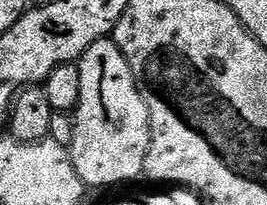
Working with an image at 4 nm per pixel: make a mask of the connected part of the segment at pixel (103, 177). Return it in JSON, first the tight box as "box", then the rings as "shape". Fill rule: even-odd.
{"box":[70,39,152,189],"shape":[[[105,39],[94,43],[85,51],[78,62],[82,75],[82,95],[74,110],[72,123],[72,143],[70,152],[74,171],[84,180],[85,186],[100,189],[103,185],[120,185],[123,181],[132,181],[143,174],[146,155],[152,138],[150,111],[146,99],[142,99],[134,71],[122,55],[115,40]]]}

